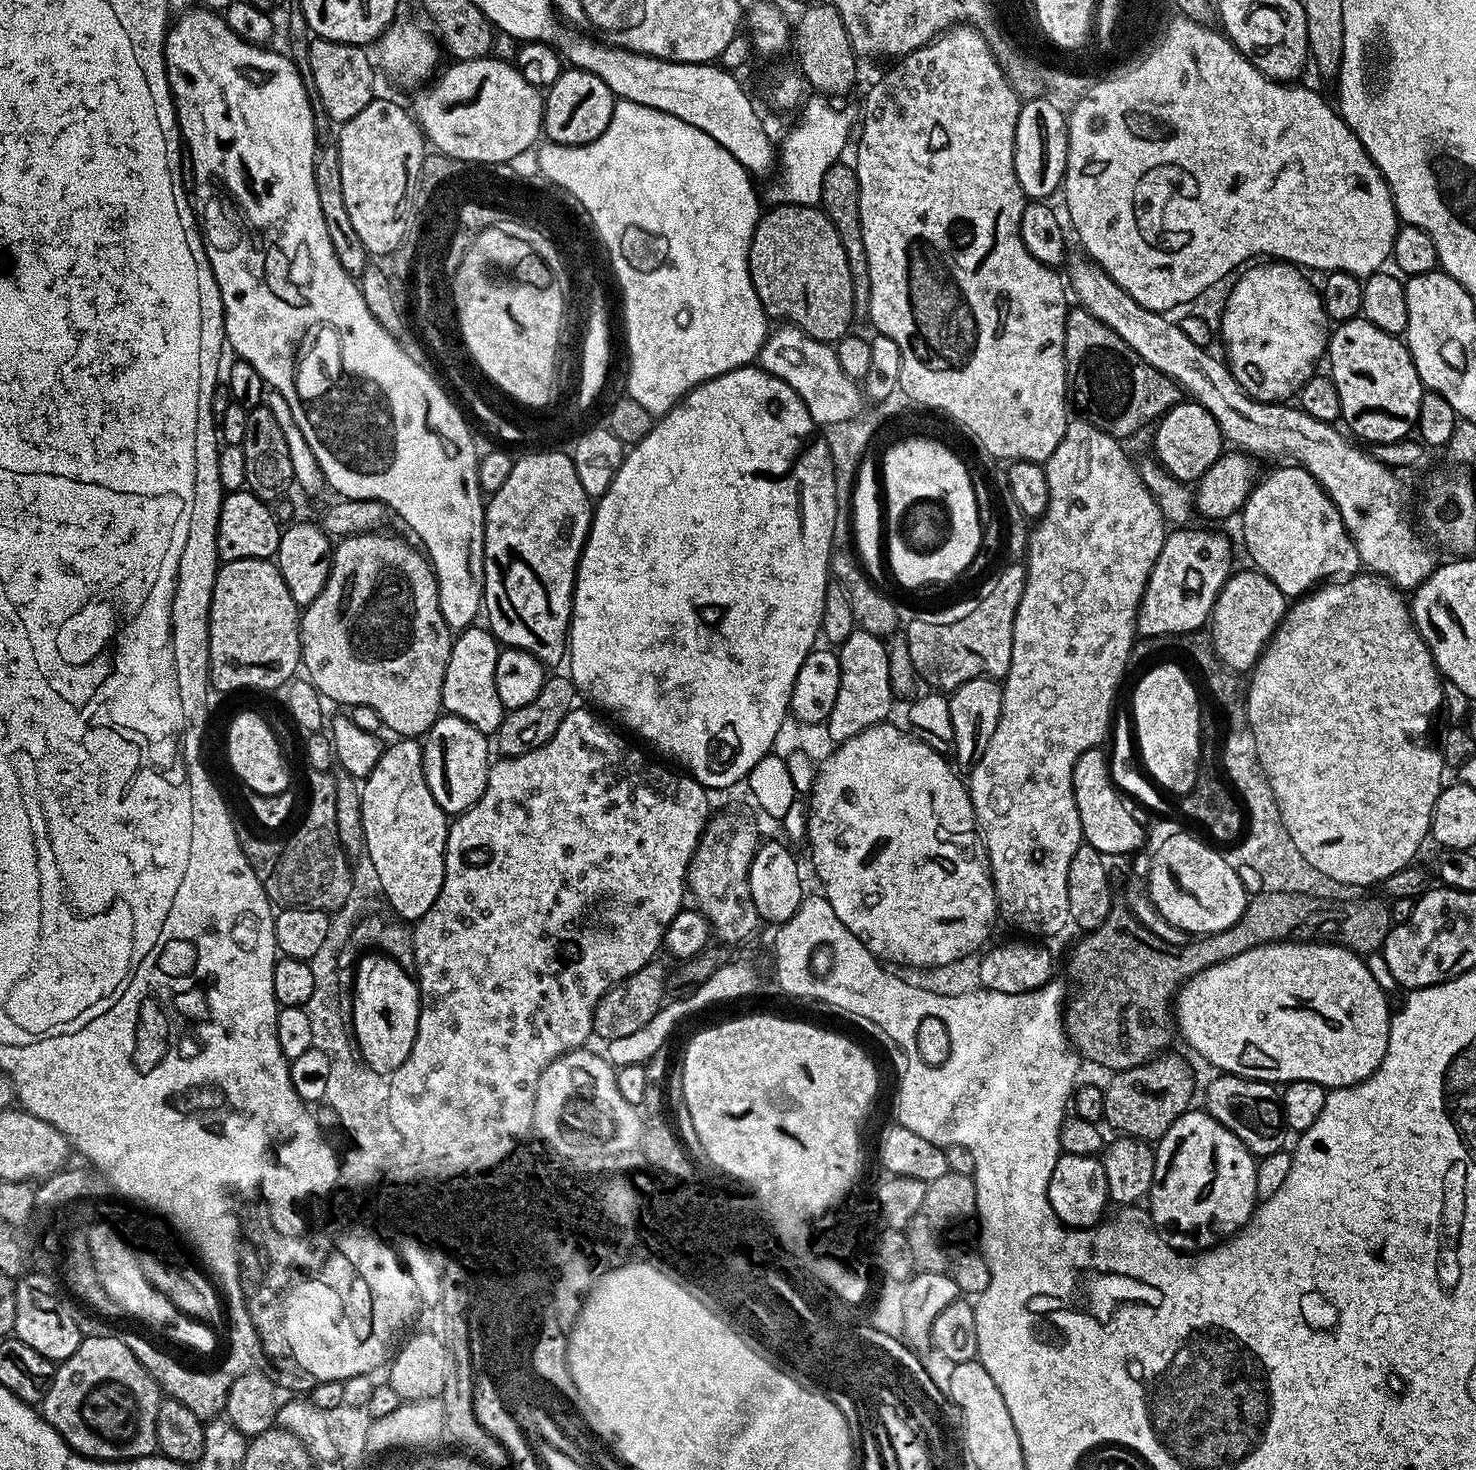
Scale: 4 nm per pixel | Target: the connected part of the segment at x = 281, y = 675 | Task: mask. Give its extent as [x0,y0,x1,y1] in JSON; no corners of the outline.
[208,560,301,692]

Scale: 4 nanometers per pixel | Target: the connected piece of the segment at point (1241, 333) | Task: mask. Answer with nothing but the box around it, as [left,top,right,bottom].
[1218,262,1330,404]

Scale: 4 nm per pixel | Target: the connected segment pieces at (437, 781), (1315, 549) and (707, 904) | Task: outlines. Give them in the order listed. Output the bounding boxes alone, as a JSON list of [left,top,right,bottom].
[[422,714,490,814],[1238,466,1356,598],[686,800,762,944]]

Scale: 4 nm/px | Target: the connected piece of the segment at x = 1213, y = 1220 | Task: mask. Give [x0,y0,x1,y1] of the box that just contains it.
[1146,1111,1258,1238]

